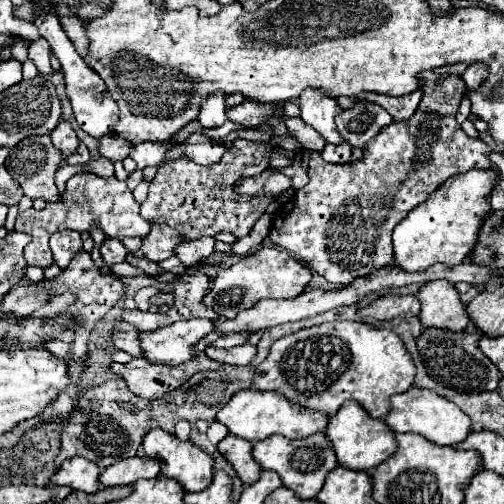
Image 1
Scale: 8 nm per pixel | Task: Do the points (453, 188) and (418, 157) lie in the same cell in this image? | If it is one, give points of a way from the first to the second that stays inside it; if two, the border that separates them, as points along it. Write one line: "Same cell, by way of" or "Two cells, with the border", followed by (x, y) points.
Two cells, with the border (405, 219), (413, 208), (419, 207), (419, 204), (424, 204), (429, 199), (429, 196), (449, 178), (474, 169), (495, 169)

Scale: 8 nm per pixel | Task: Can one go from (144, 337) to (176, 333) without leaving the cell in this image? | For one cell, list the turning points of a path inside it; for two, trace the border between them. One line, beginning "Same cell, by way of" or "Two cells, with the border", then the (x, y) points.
Same cell, by way of (160, 337)

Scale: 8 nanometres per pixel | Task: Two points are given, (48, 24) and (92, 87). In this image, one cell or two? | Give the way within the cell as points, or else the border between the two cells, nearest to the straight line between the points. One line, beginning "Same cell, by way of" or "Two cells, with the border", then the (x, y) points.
Same cell, by way of (79, 84)

